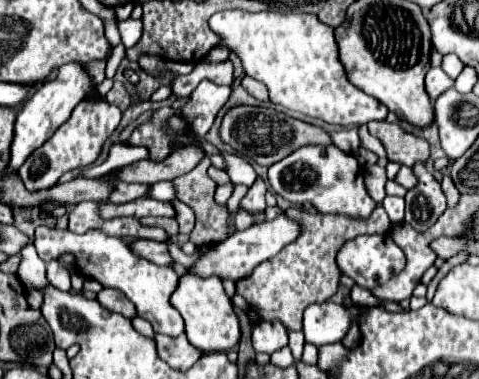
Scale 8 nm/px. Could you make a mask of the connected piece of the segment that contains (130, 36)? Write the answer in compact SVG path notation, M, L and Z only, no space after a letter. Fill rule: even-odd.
M137 19L119 21L119 31L121 31L123 43L127 43L127 49L131 49L131 45L137 45L139 37L143 35L143 23Z

